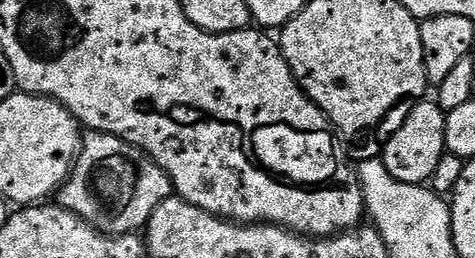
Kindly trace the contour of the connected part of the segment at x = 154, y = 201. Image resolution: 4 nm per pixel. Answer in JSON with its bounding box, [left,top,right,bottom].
[58,130,173,236]

